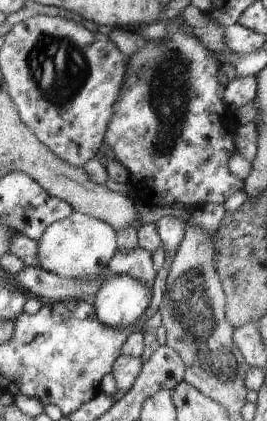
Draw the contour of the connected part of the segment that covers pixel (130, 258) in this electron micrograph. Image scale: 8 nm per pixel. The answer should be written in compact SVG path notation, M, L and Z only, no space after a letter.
M140 246L128 253L117 251L116 255L110 259L106 270L118 270L130 275L130 277L138 279L140 283L144 283L151 292L153 291L157 269L154 266L152 255Z

